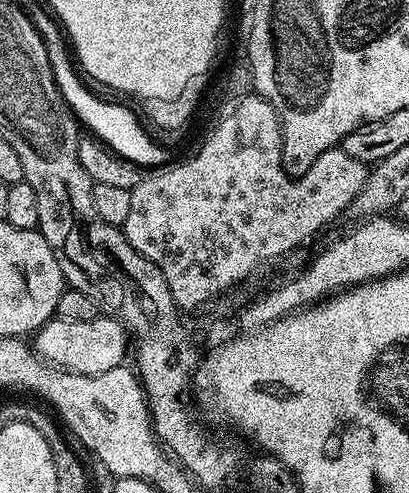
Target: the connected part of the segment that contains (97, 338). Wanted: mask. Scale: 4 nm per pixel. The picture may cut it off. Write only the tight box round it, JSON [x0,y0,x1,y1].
[33,315,129,375]

